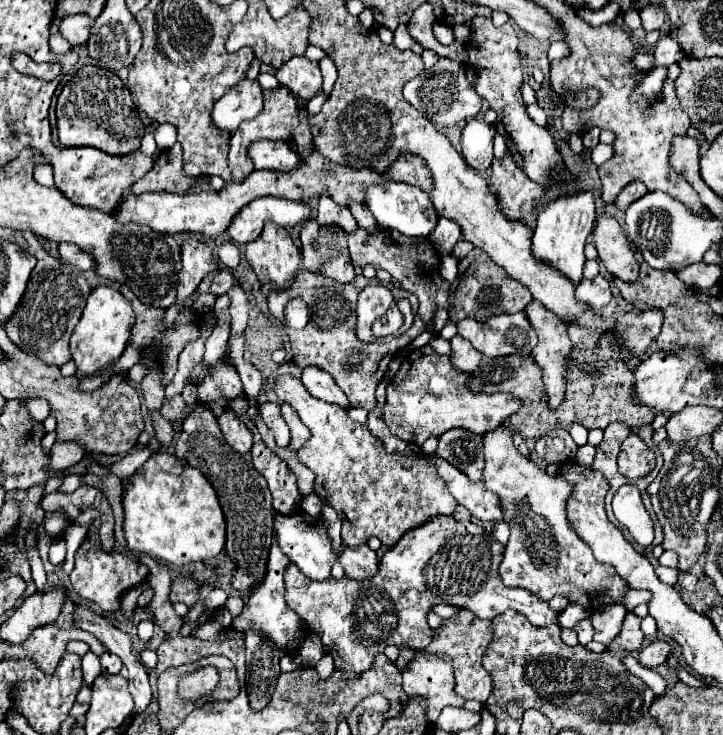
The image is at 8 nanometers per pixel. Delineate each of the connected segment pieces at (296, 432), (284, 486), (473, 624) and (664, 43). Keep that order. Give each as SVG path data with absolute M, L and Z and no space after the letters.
M282 404L280 406L280 411L282 417L284 417L284 421L286 421L288 427L290 427L291 440L289 447L292 450L297 451L304 445L304 441L309 439L310 431L302 421L300 421L299 417L296 417L296 413L292 411L292 408L288 404Z
M254 429L254 445L252 445L252 463L258 469L258 473L268 481L268 487L272 491L272 507L278 513L296 513L300 507L300 493L296 487L296 475L288 471L288 465L284 459L280 459L274 451L270 451L258 431Z
M458 609L458 613L450 619L444 619L442 627L434 629L434 639L428 647L422 650L426 655L442 655L450 657L452 667L454 667L454 679L456 679L456 693L464 699L476 699L484 703L488 695L492 693L492 679L482 667L482 653L486 645L492 639L492 623L482 621L474 617L468 609Z
M662 29L660 33L662 33L662 35L660 35L658 45L656 45L656 49L654 49L654 67L644 69L642 73L650 73L650 71L654 71L656 67L670 67L672 63L678 63L678 61L684 57L684 53L680 51L680 45L678 45L672 37L668 37L666 29Z

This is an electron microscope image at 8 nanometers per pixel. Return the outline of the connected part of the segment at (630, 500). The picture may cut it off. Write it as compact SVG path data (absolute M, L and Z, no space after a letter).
M632 484L621 486L614 494L612 510L620 524L625 526L641 546L652 543L652 519L644 509L640 491Z

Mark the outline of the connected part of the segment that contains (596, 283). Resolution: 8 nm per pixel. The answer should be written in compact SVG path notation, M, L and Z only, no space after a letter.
M596 275L594 279L582 279L582 283L576 287L576 293L578 301L590 305L590 309L602 309L612 297L610 283L602 275Z

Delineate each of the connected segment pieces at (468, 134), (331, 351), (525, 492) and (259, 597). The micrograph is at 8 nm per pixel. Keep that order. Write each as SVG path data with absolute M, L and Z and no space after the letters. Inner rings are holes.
M474 117L462 129L462 155L466 163L476 171L486 171L492 163L492 139L494 125L488 125L484 119Z
M304 267L298 269L298 275L296 275L296 281L294 285L290 287L290 291L282 293L282 291L272 291L268 295L268 309L270 313L282 321L282 309L284 305L288 303L288 299L292 297L298 297L298 299L304 299L306 303L310 303L310 311L312 311L312 319L310 323L302 329L302 331L290 331L288 329L288 337L290 337L290 345L292 345L292 361L302 369L302 367L308 367L308 365L316 365L316 367L322 367L324 371L328 371L332 375L332 379L336 381L336 385L346 393L348 401L354 405L354 407L362 407L366 411L374 409L376 405L376 397L374 397L374 389L376 385L382 381L384 373L388 371L388 363L396 357L398 351L402 351L414 337L418 337L422 331L424 331L424 325L422 321L416 317L416 307L418 307L418 297L414 297L414 293L408 295L410 303L412 303L412 309L414 309L414 323L412 327L394 337L392 343L376 343L376 345L366 345L366 343L360 343L354 335L354 325L356 325L356 313L354 313L354 305L356 305L356 299L358 299L358 293L368 285L366 277L356 277L352 283L348 285L340 285L340 283L332 283L330 279L324 279L316 273L310 273L306 271ZM352 355L360 355L360 361L358 361L358 367L356 369L350 369L348 367L348 359ZM366 365L374 365L374 369L378 369L378 373L366 373Z
M506 427L484 435L484 485L498 495L504 521L510 525L510 541L500 563L500 577L506 587L522 587L542 601L562 595L570 605L582 605L588 613L606 605L622 605L628 593L626 581L614 573L612 565L602 565L590 553L590 547L574 533L566 517L566 501L574 491L564 477L552 477L536 463L522 457Z
M272 545L270 555L268 555L268 563L266 563L266 577L250 591L242 613L232 621L232 629L240 631L240 633L246 633L248 629L252 629L252 631L260 633L262 637L266 637L266 641L272 641L272 643L286 647L286 649L298 649L302 643L302 637L304 637L300 631L300 619L284 603L282 573L288 563L290 563L288 557L278 549L278 545Z

